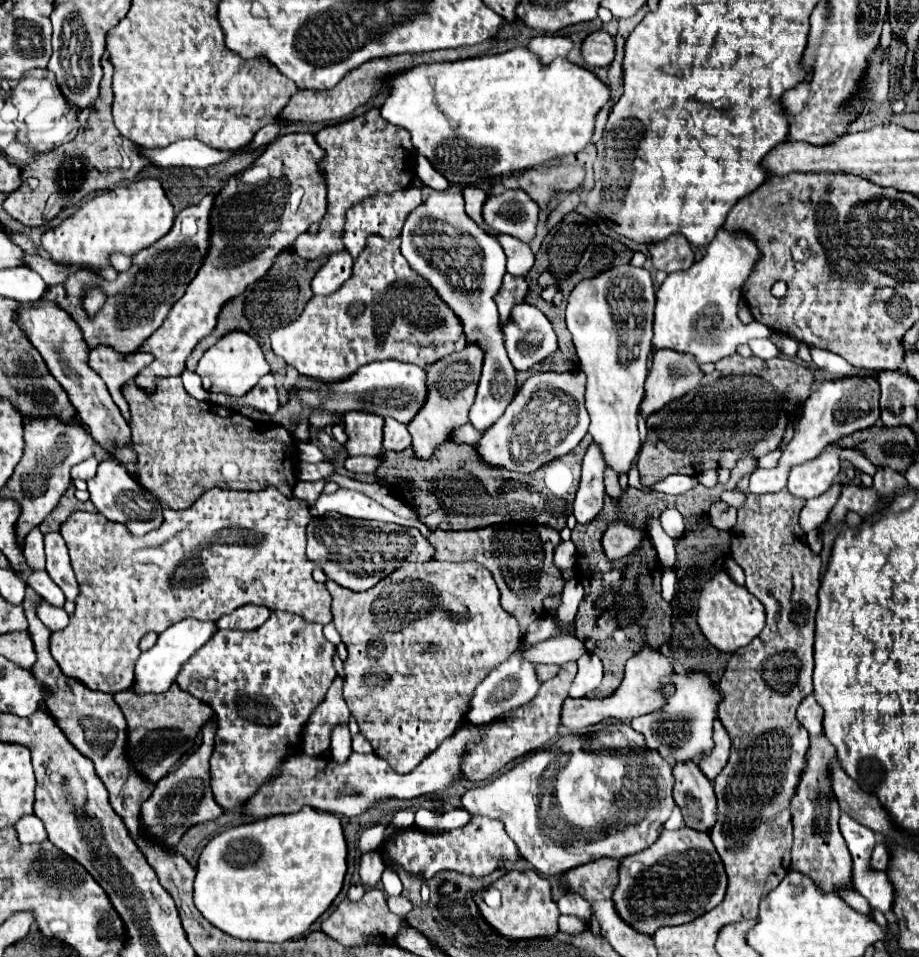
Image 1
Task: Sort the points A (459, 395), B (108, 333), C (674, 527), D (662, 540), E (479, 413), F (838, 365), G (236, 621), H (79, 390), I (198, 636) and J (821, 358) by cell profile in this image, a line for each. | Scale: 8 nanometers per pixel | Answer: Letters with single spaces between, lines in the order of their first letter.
A
B
C
D
E
F J
G
H
I

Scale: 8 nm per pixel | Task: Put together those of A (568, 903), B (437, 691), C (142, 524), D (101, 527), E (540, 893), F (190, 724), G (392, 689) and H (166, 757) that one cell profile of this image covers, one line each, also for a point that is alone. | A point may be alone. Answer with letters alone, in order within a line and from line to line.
A
B G
C
D
E
F H

